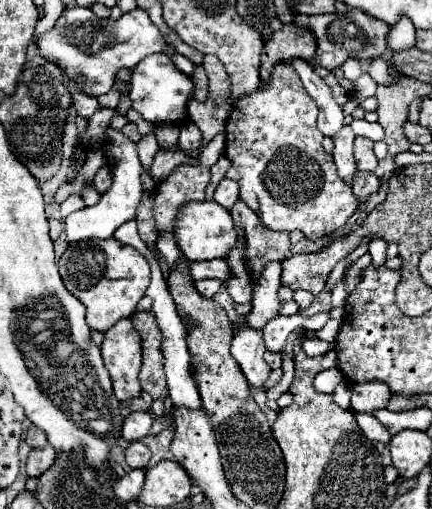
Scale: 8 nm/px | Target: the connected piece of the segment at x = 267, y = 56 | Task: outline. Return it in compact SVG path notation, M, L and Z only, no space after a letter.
M295 23L283 25L269 37L269 41L263 47L261 79L269 79L273 67L283 59L289 61L293 57L303 57L305 61L311 61L315 49L317 49L315 35L309 29L305 27L299 29Z

